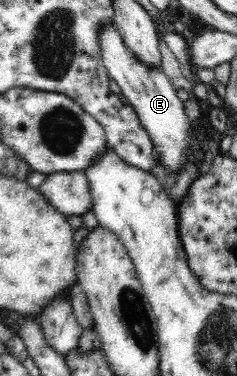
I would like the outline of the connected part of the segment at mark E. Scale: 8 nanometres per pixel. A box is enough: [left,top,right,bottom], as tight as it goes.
[97,22,190,172]

